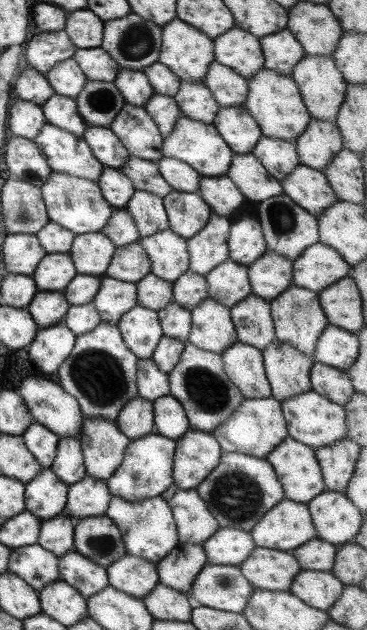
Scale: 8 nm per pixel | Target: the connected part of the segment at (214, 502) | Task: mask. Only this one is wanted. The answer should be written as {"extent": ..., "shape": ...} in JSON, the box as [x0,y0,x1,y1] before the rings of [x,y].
{"extent":[195,452,284,533],"shape":[[[237,452],[221,453],[217,467],[195,489],[208,506],[218,529],[231,528],[249,533],[260,518],[284,499],[277,476],[265,459]]]}

